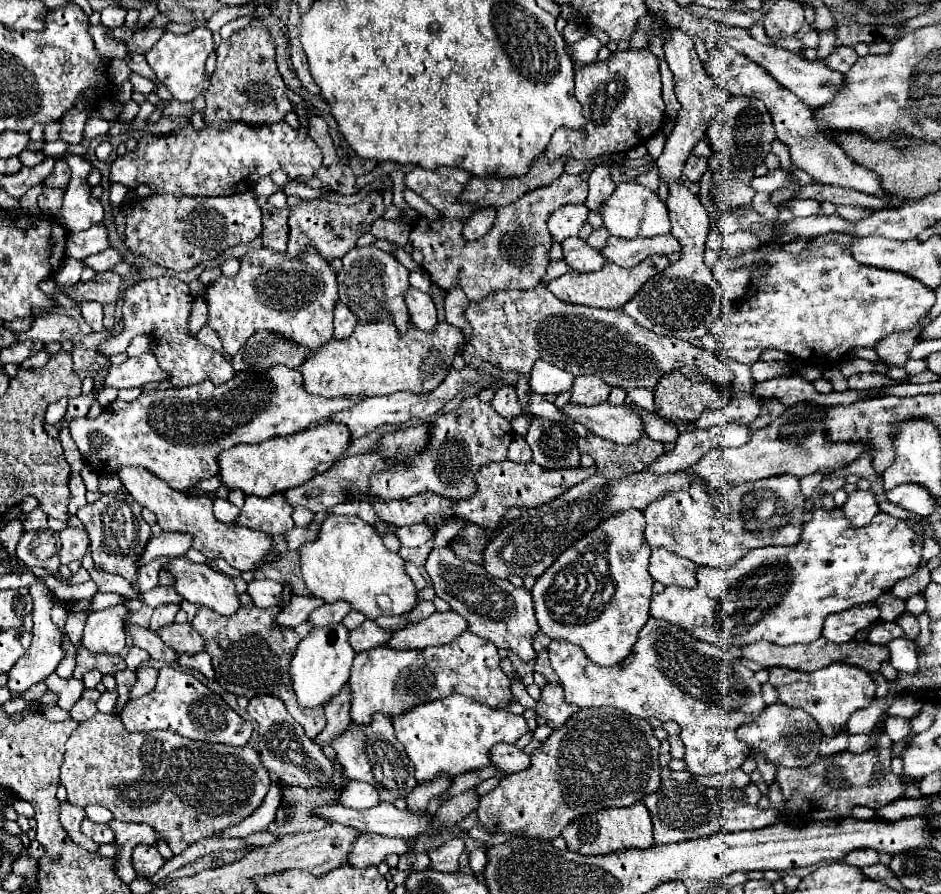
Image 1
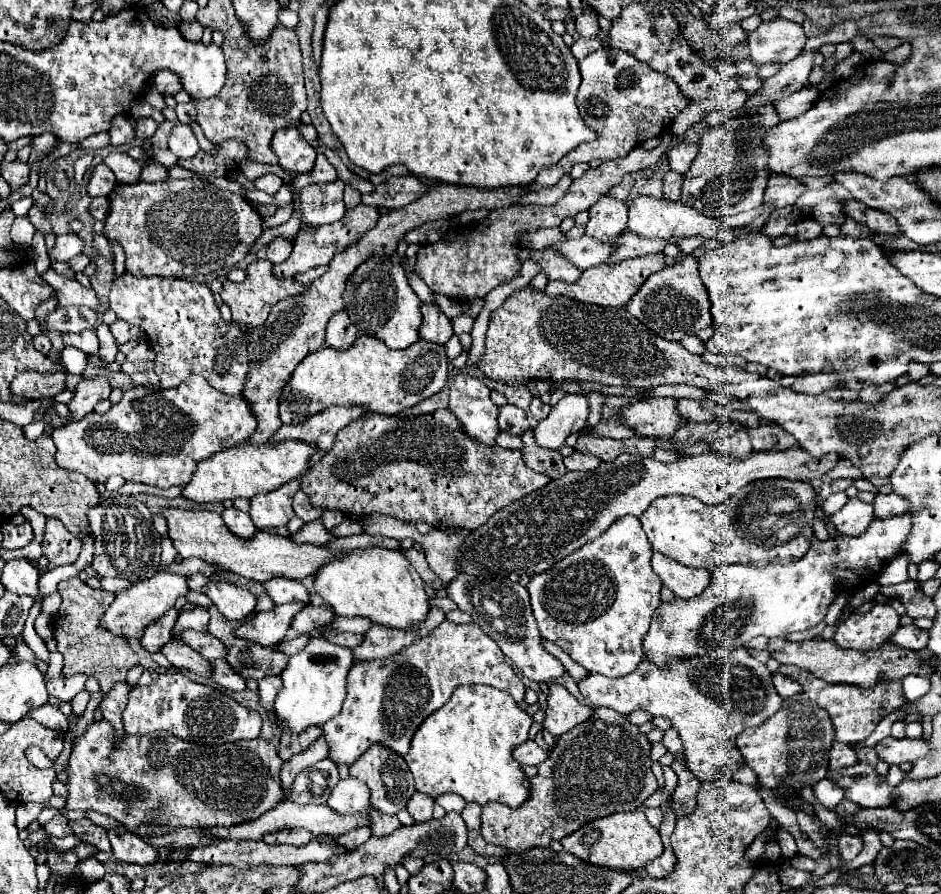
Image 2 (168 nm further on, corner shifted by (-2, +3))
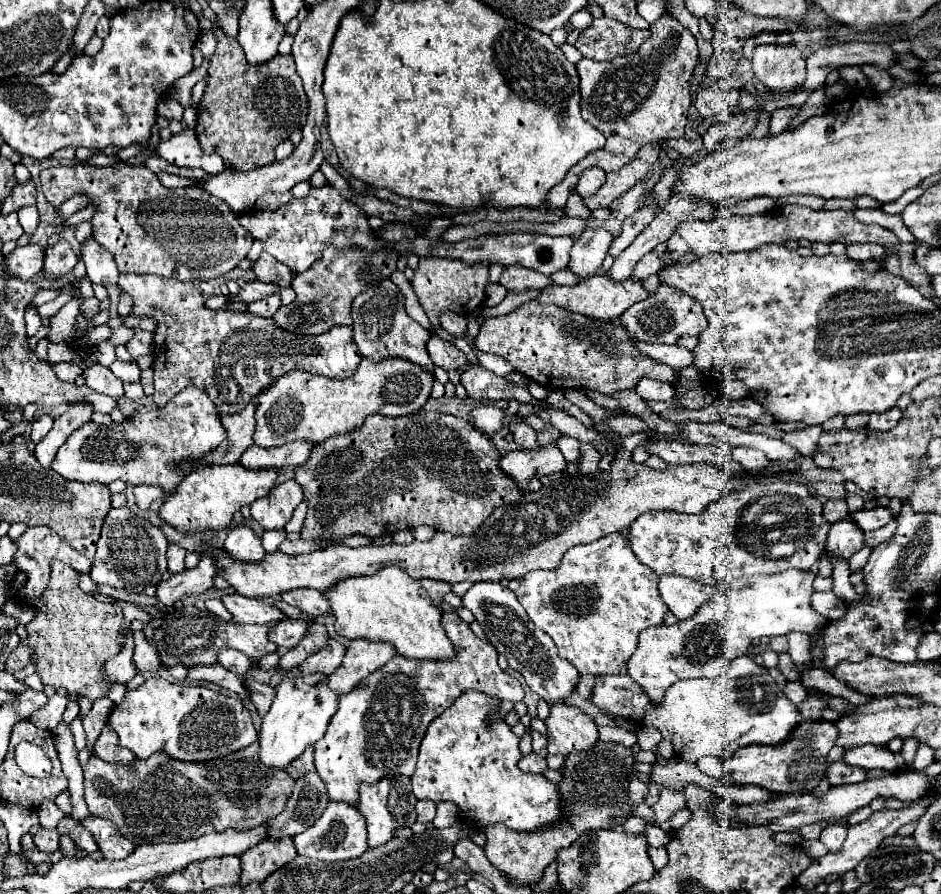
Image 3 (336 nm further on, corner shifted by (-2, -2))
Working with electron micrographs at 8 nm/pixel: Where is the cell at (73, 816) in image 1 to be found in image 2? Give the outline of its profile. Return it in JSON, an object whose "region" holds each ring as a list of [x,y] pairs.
{"region":[[[62,814],[54,816],[46,826],[44,830],[50,834],[50,836],[56,836],[56,838],[64,838],[64,836],[72,836],[74,832],[70,830],[70,824],[68,824],[68,818],[64,818]]]}

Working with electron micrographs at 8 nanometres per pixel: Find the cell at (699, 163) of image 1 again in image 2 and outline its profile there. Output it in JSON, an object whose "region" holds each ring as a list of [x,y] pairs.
{"region":[[[668,172],[664,176],[664,196],[670,200],[678,200],[682,190],[682,174],[680,172]]]}

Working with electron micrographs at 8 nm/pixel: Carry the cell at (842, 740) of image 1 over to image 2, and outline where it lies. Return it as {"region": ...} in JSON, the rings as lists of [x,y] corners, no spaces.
{"region":[[[834,742],[834,746],[830,748],[830,768],[832,770],[842,770],[846,766],[856,764],[856,752],[850,744],[842,744],[842,742]]]}

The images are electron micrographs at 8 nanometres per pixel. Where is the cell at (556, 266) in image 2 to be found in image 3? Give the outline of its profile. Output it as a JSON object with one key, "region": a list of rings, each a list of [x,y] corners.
{"region":[[[514,265],[514,267],[506,267],[500,275],[500,285],[506,291],[526,291],[526,289],[544,289],[548,285],[552,285],[548,275],[542,275],[538,271]]]}

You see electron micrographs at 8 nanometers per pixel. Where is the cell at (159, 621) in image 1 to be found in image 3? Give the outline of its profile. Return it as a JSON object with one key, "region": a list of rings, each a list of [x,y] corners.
{"region":[[[134,631],[134,657],[132,663],[136,667],[138,673],[156,673],[160,669],[160,659],[156,653],[154,643],[150,643],[146,639],[146,635],[142,631]]]}

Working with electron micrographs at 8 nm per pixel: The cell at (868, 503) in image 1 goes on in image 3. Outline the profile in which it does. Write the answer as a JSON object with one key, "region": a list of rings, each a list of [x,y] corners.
{"region":[[[842,519],[832,523],[832,529],[828,533],[826,543],[826,555],[830,561],[836,557],[844,557],[846,561],[864,547],[864,533],[852,523],[852,519]]]}

